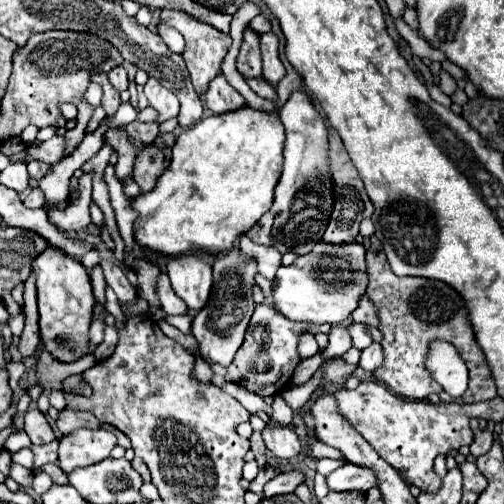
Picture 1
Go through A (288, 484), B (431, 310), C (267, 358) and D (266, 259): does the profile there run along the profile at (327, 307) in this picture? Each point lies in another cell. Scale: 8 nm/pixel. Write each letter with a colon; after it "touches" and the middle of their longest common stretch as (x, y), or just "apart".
A: apart
B: touches (365, 271)
C: touches (297, 321)
D: touches (276, 272)

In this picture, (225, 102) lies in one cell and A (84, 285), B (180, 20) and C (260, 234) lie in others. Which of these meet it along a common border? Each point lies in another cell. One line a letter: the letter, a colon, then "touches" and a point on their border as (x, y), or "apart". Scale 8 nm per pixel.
A: apart
B: touches (210, 81)
C: apart

